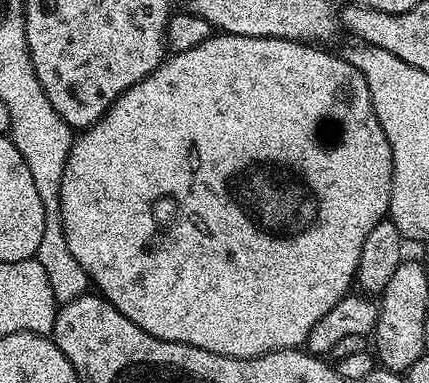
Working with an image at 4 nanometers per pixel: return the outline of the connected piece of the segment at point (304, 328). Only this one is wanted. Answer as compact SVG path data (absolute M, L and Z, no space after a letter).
M214 34L214 35L213 35L213 36L212 36L212 37L211 37L211 38L207 38L207 42L199 42L199 46L195 46L195 47L193 47L193 48L192 48L192 50L183 50L183 51L182 51L182 52L174 52L174 53L172 53L172 54L169 54L169 55L166 55L166 57L165 57L165 59L164 59L164 60L162 60L162 62L161 62L161 65L160 65L160 66L158 66L158 68L156 68L156 70L155 70L155 71L154 71L154 72L153 72L153 73L152 73L152 74L150 74L150 76L148 76L148 77L147 77L147 78L143 78L143 82L139 82L139 83L138 83L138 84L136 84L136 85L135 85L135 86L131 86L131 90L127 90L127 91L126 91L126 92L124 92L124 93L123 93L123 95L122 95L122 96L120 96L120 98L118 98L118 99L117 99L117 100L116 100L116 101L115 101L115 102L114 102L114 103L113 103L113 105L111 105L111 107L109 107L109 109L108 109L108 110L107 110L107 114L103 114L103 118L99 118L99 119L98 119L98 120L96 120L96 121L95 121L95 122L94 122L94 124L92 124L92 126L90 126L90 127L89 127L89 128L86 128L86 129L84 129L84 131L82 131L82 132L81 132L81 133L80 133L80 135L78 135L78 136L77 136L77 137L76 137L76 139L74 139L74 141L73 141L73 145L72 145L72 146L71 146L71 150L70 150L70 151L69 151L69 157L68 157L68 158L67 158L67 166L66 166L66 167L65 167L65 169L64 169L64 170L63 170L63 186L62 186L62 187L61 187L61 221L62 221L62 222L63 222L63 234L64 234L64 235L65 235L65 237L66 237L66 238L67 238L67 247L69 247L69 249L71 249L71 255L73 255L73 257L75 257L75 262L79 262L79 266L83 266L83 270L84 270L84 271L85 271L85 273L87 273L87 274L88 274L88 275L89 275L89 278L90 278L90 281L91 281L91 284L92 284L92 287L93 287L93 288L94 288L94 289L96 289L96 291L97 291L97 292L98 292L98 293L100 293L100 295L102 295L102 296L104 296L104 298L105 298L105 300L106 300L106 301L107 301L107 302L111 302L111 306L115 306L115 310L119 310L119 314L123 314L123 315L124 315L124 316L126 316L126 317L127 317L127 318L131 318L131 322L135 322L135 326L139 326L139 327L140 327L140 328L142 328L142 329L143 329L143 330L147 330L147 334L151 334L151 335L152 335L152 336L154 336L154 337L155 337L155 338L159 338L159 339L160 339L160 340L166 340L166 341L167 341L167 342L183 342L183 343L184 343L184 344L186 344L186 345L187 345L187 346L199 346L199 350L211 350L211 351L212 351L212 352L214 352L214 353L215 353L215 354L223 354L223 355L224 355L224 356L234 356L234 357L235 357L235 358L251 358L251 357L252 357L252 356L262 356L262 355L263 355L263 354L267 354L267 353L268 353L268 352L274 352L274 351L275 351L275 350L283 350L283 349L284 349L284 348L301 348L301 347L302 347L302 345L304 345L304 344L305 344L305 343L306 343L306 341L308 341L308 338L309 338L309 335L310 335L310 334L311 334L311 326L315 326L315 322L319 322L319 318L323 318L323 314L327 314L327 310L331 310L331 306L335 306L335 305L336 305L336 304L338 304L338 303L339 303L339 301L340 301L340 300L342 300L342 299L343 299L343 298L344 298L344 297L345 297L345 296L347 296L347 295L350 295L350 292L351 292L351 289L352 289L352 288L353 288L353 287L354 287L354 284L355 284L355 281L356 281L356 279L357 279L357 267L358 267L358 266L359 266L359 258L360 258L360 257L361 257L361 255L362 255L362 254L363 254L363 242L367 242L367 234L371 234L371 230L375 230L375 226L376 226L376 225L377 225L377 223L378 223L378 222L380 222L380 220L383 220L383 219L386 219L386 217L388 217L388 215L389 215L389 199L390 199L390 198L391 198L391 182L392 182L392 181L393 181L393 159L392 159L392 158L391 158L391 146L390 146L390 145L389 145L389 143L388 143L388 142L387 142L387 134L383 134L383 126L379 126L379 118L375 118L375 110L374 110L374 109L373 109L373 107L372 107L372 106L371 106L371 94L370 94L370 93L369 93L369 91L368 91L368 90L367 90L367 82L366 82L366 81L365 81L365 79L364 79L364 78L363 78L363 74L362 74L362 73L361 73L361 71L360 71L360 70L358 70L358 69L357 69L357 68L356 68L356 67L355 67L355 66L351 66L351 62L347 62L347 61L346 61L346 60L345 60L345 57L344 57L344 55L341 55L341 54L338 54L338 53L337 53L337 56L336 56L336 54L335 54L335 53L333 53L333 52L329 52L329 51L333 51L333 50L326 50L326 49L325 49L325 48L324 48L324 47L321 47L321 46L314 46L314 45L311 45L311 44L303 44L303 43L301 43L301 41L300 41L300 40L280 40L280 39L279 39L279 38L251 38L251 37L250 37L250 36L226 36L226 35L224 35L224 34Z

